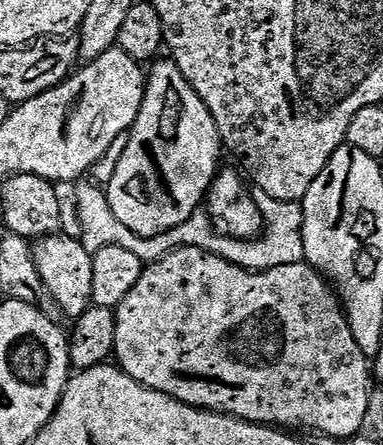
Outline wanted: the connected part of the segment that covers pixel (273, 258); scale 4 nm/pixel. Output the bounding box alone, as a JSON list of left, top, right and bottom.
[78,185,304,272]

